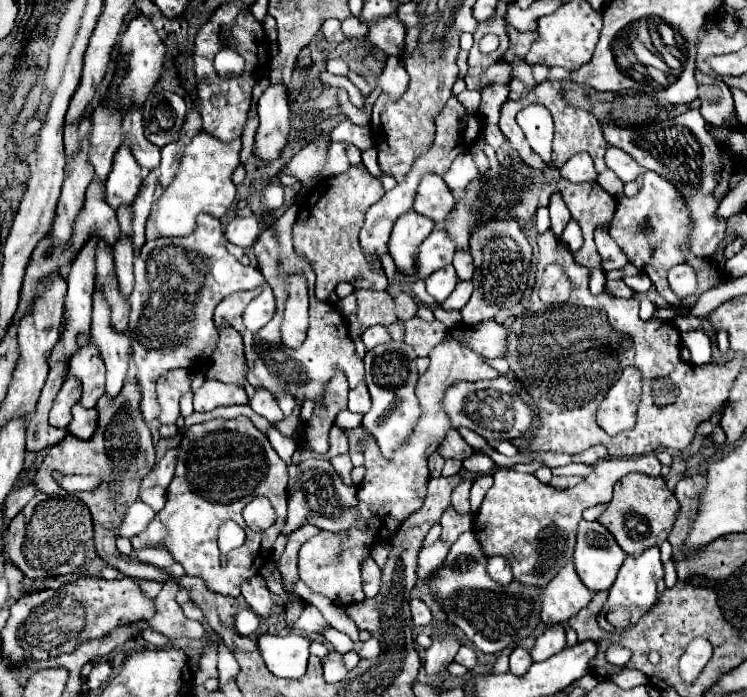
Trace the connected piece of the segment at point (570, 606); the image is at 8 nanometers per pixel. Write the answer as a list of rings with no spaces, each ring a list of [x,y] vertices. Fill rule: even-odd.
[[[569,562],[541,592],[541,620],[545,624],[567,622],[589,602],[591,592],[579,580],[573,562]]]

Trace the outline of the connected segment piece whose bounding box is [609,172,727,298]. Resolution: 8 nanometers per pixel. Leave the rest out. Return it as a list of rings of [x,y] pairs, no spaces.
[[[645,172],[639,194],[633,198],[625,198],[625,196],[619,198],[613,224],[609,226],[609,234],[617,242],[617,246],[625,252],[629,262],[633,266],[637,266],[639,270],[651,270],[653,278],[655,278],[655,274],[669,272],[673,266],[683,264],[683,262],[693,266],[697,272],[697,280],[699,280],[697,294],[693,296],[693,298],[697,298],[701,292],[717,286],[719,282],[725,282],[727,278],[723,272],[717,272],[717,268],[713,268],[709,260],[697,258],[687,250],[685,242],[689,236],[689,224],[691,224],[689,210],[681,198],[681,194],[675,190],[675,186],[667,180],[663,180],[655,172]]]

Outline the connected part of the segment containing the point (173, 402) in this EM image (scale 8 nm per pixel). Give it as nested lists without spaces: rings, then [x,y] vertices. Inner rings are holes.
[[[185,370],[165,372],[165,376],[157,380],[161,424],[175,424],[175,420],[179,418],[179,400],[189,390],[189,386],[191,386],[191,372],[185,372]]]

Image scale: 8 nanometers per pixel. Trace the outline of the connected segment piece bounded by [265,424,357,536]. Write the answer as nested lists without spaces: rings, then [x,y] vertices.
[[[271,424],[271,428],[265,434],[271,446],[277,450],[277,454],[283,458],[283,462],[287,462],[287,470],[289,470],[289,488],[287,488],[289,512],[287,512],[287,520],[283,524],[281,534],[289,536],[291,532],[295,532],[305,524],[313,524],[329,532],[343,532],[345,528],[349,528],[357,520],[357,510],[355,510],[357,488],[343,484],[341,476],[333,470],[329,460],[307,460],[307,462],[295,464],[291,458],[295,452],[295,448],[291,446],[291,438],[283,436],[275,424]]]

